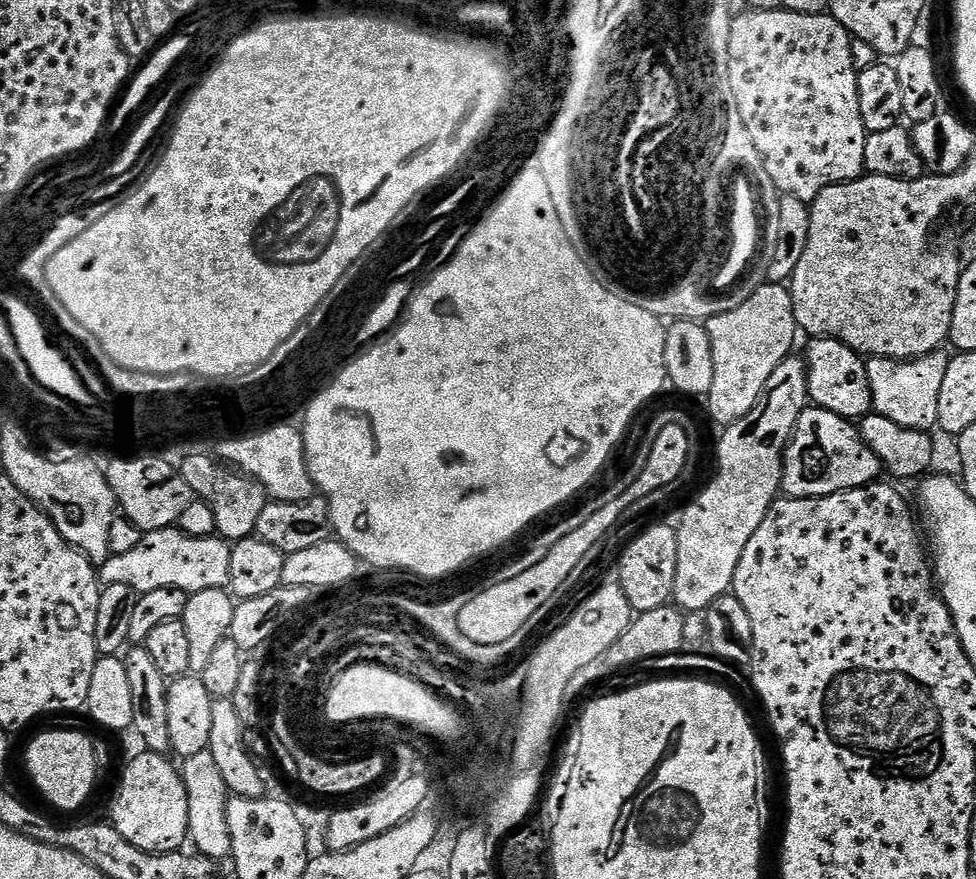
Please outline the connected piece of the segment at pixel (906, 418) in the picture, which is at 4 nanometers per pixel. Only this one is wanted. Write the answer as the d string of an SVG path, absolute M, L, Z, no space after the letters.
M941 350L911 361L877 357L867 368L873 411L908 429L931 431L937 425L939 391L942 390L946 366L950 359L949 355L945 354L946 352Z

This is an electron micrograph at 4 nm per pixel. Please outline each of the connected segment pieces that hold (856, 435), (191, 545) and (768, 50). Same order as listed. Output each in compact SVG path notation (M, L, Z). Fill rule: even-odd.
M809 406L805 408L796 423L787 448L784 449L784 471L782 473L782 492L785 497L798 500L814 500L817 496L829 496L845 492L851 488L865 488L867 484L879 481L882 476L880 459L866 446L860 437L859 427L853 421L842 418L825 408Z
M173 526L145 532L142 543L126 554L109 555L99 565L98 575L101 585L130 586L137 594L167 588L177 588L189 594L211 588L227 589L231 554L232 544L219 535L194 538Z
M783 7L769 12L747 10L736 14L730 28L727 47L727 74L733 104L753 139L766 172L781 196L802 198L811 203L826 186L857 180L864 172L866 138L862 106L858 102L858 63L877 63L878 57L870 42L856 40L852 33L831 14L798 14Z

